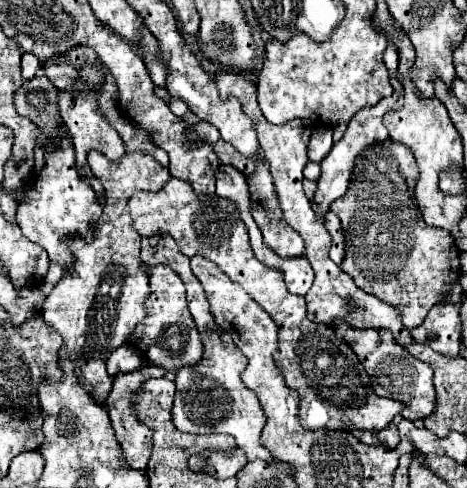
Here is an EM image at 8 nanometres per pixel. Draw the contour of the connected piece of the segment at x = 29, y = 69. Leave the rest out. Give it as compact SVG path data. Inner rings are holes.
M22 54L22 76L24 76L26 80L34 78L36 72L38 72L38 68L40 68L40 60L38 60L36 56Z

